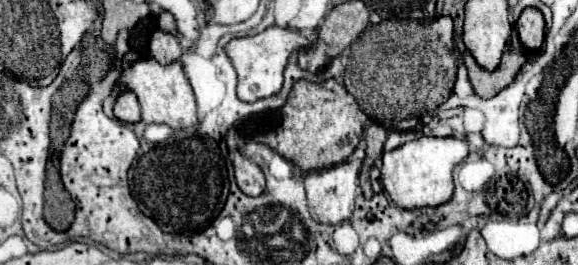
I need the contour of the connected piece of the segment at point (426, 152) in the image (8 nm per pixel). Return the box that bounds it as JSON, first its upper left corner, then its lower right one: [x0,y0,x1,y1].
[381,137,467,209]

